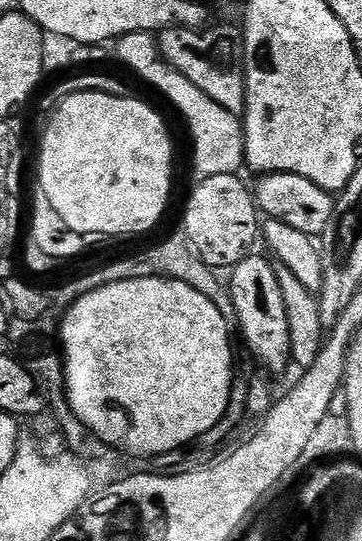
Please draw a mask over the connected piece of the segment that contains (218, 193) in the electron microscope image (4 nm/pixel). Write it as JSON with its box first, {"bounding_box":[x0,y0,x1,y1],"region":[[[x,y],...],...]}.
{"bounding_box":[181,174,261,272],"region":[[[239,174],[202,179],[198,183],[200,186],[192,192],[187,211],[183,214],[181,230],[187,235],[192,250],[205,260],[205,264],[214,266],[219,272],[233,268],[252,253],[254,246],[251,245],[261,234],[261,211],[255,205],[254,193],[241,179]]]}

